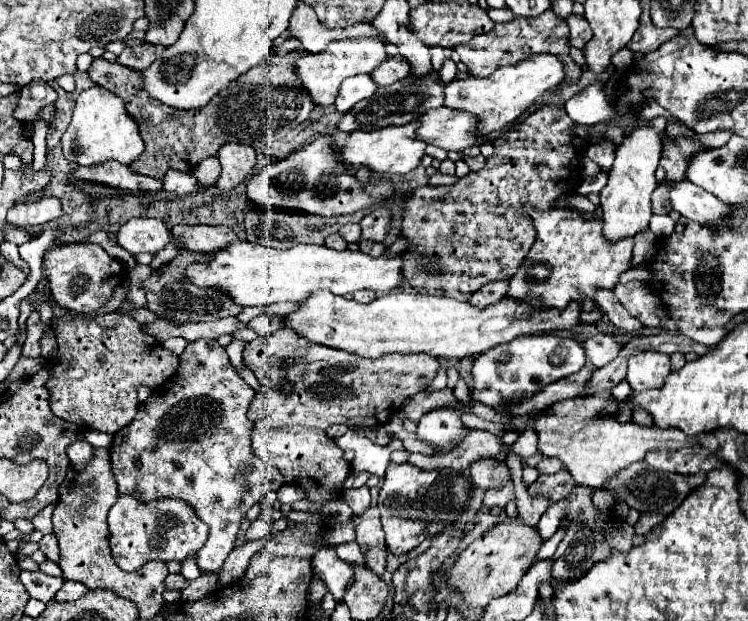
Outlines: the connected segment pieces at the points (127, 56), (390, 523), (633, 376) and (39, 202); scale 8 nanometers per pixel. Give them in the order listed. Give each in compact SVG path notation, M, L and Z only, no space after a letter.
M143 43L143 45L137 45L137 47L125 47L125 51L115 61L133 69L133 71L143 71L157 57L161 57L163 49L165 47L161 47L161 45L149 45L149 43Z
M389 463L383 487L379 491L377 507L381 511L381 523L387 537L387 551L395 555L409 553L419 543L441 533L455 519L467 523L469 511L463 509L469 505L469 493L473 485L463 473L455 471L423 471L415 465Z
M643 351L629 357L629 369L625 381L633 391L659 389L671 373L669 355L657 351Z
M41 197L35 201L17 203L7 213L7 223L15 225L15 227L31 227L49 223L49 221L61 217L61 213L63 213L61 203L55 197Z

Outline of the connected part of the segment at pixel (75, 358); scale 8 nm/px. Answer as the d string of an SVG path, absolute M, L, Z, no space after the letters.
M53 303L53 329L57 331L57 345L59 345L59 355L57 355L57 367L49 367L51 377L47 379L47 389L49 389L49 407L53 413L69 423L97 429L101 433L115 435L119 429L129 425L137 413L137 387L159 387L165 383L173 373L177 371L179 357L165 349L155 337L147 335L141 331L139 323L127 315L119 313L107 313L99 317L73 317L67 309L61 309Z

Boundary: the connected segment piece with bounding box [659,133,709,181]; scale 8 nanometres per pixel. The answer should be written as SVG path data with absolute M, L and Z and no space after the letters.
M667 133L661 137L663 151L659 165L665 169L665 179L669 181L681 181L687 179L687 165L695 153L701 153L709 147L705 147L699 137L687 137L677 135L669 137Z

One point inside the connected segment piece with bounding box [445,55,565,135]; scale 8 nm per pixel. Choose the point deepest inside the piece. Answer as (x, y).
(496, 100)

